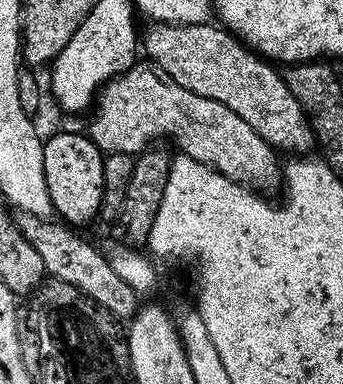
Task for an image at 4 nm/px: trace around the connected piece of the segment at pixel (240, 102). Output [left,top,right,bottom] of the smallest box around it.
[143,22,315,154]

